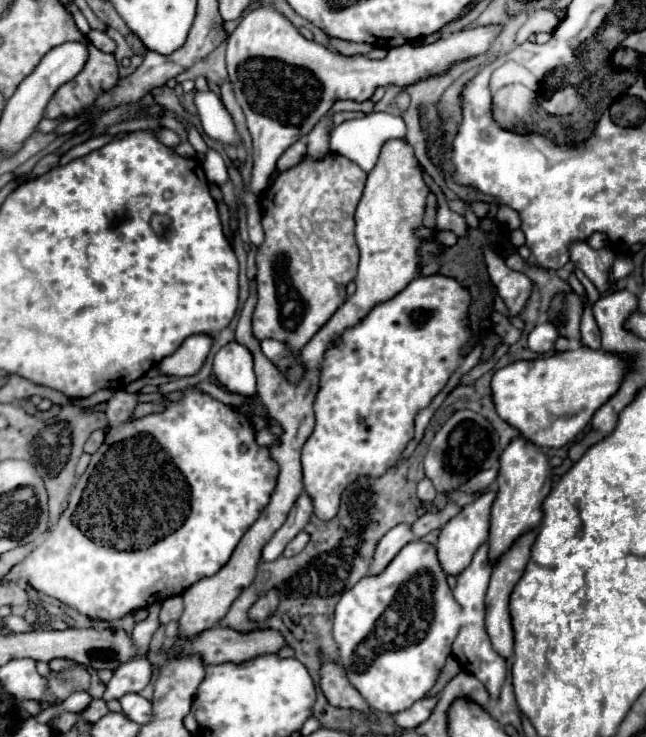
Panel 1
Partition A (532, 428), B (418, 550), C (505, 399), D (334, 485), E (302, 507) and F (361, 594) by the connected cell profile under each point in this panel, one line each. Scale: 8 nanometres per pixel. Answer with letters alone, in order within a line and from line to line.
A C
B F
D
E

